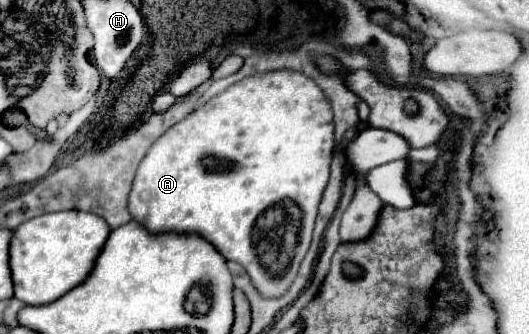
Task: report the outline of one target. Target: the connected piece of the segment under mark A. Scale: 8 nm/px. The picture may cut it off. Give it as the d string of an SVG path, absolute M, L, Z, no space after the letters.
M289 70L247 76L173 124L153 142L137 168L129 212L153 234L195 232L203 236L227 260L239 262L263 296L283 296L309 250L317 208L329 182L333 148L333 110L325 100L325 92L309 76Z

